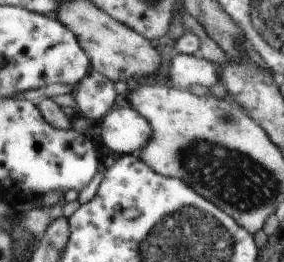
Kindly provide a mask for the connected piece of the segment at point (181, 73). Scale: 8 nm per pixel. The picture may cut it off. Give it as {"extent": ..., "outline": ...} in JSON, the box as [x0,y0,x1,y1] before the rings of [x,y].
{"extent":[168,53,219,89],"outline":[[[177,53],[168,66],[169,85],[178,89],[189,89],[191,86],[208,86],[211,88],[219,81],[218,64],[206,60],[201,55]]]}

